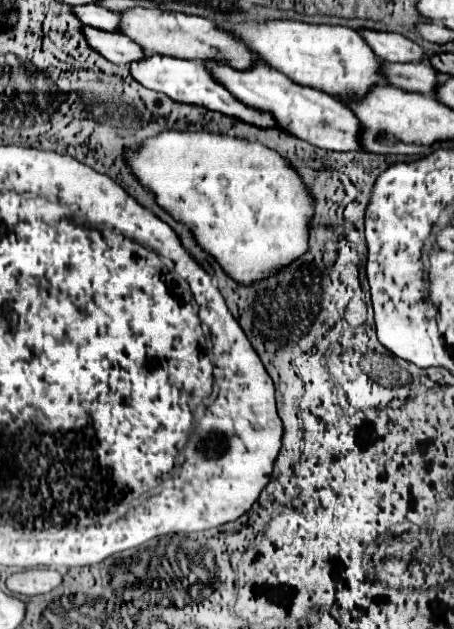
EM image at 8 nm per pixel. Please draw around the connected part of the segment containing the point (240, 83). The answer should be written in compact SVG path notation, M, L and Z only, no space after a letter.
M210 58L200 60L200 62L210 72L210 76L214 76L214 80L218 80L218 84L222 84L236 100L240 100L242 104L246 104L254 110L272 114L272 118L276 120L276 124L282 130L318 146L318 148L340 150L340 152L360 150L360 146L356 142L358 118L354 118L354 114L342 102L334 100L330 94L318 92L316 88L300 86L300 84L292 82L288 76L282 76L282 72L270 68L262 60L258 60L256 64L252 64L246 70L236 70L228 62L220 64L218 60L210 60Z

